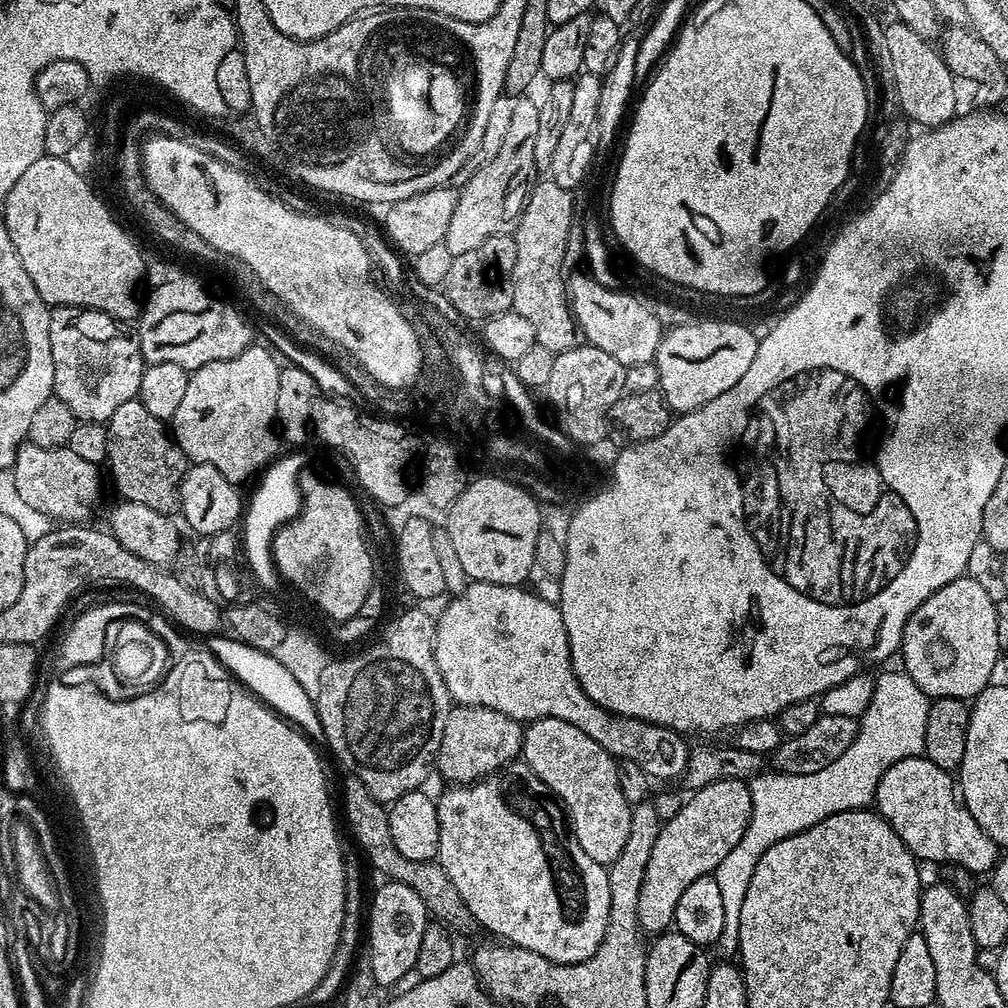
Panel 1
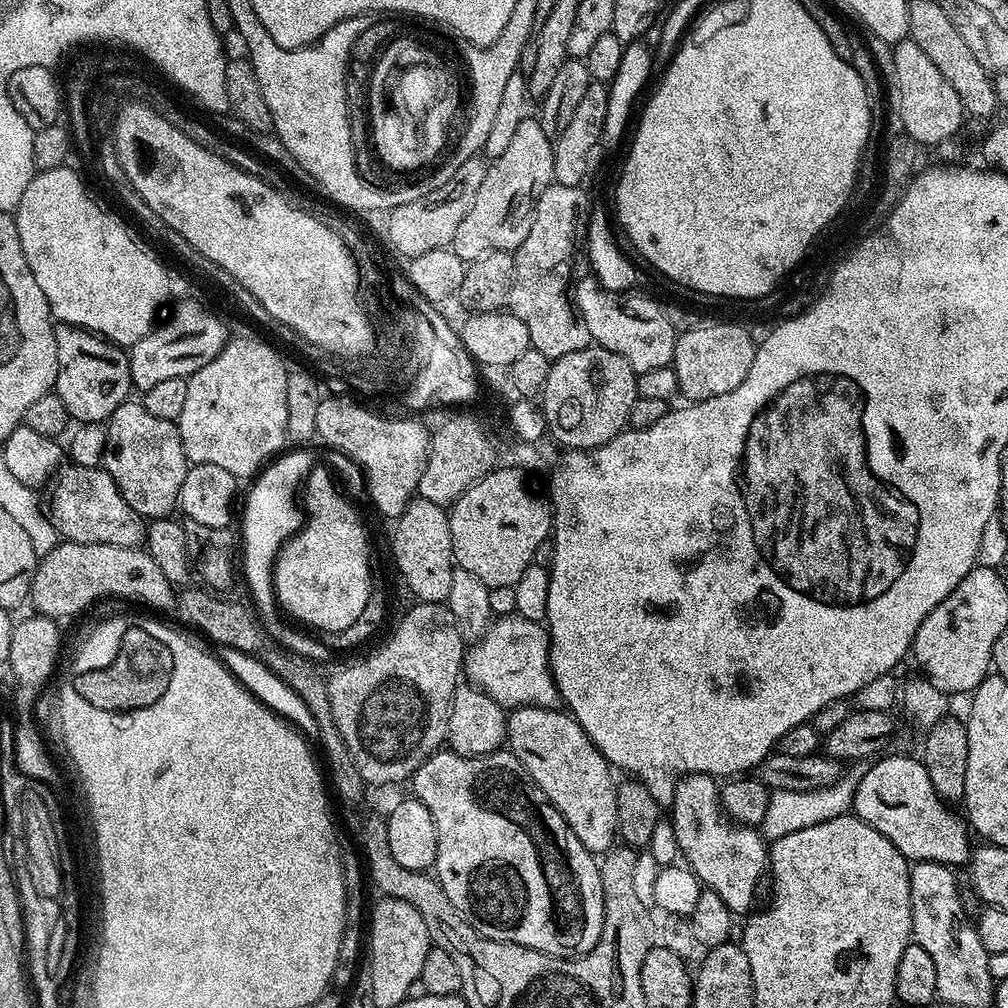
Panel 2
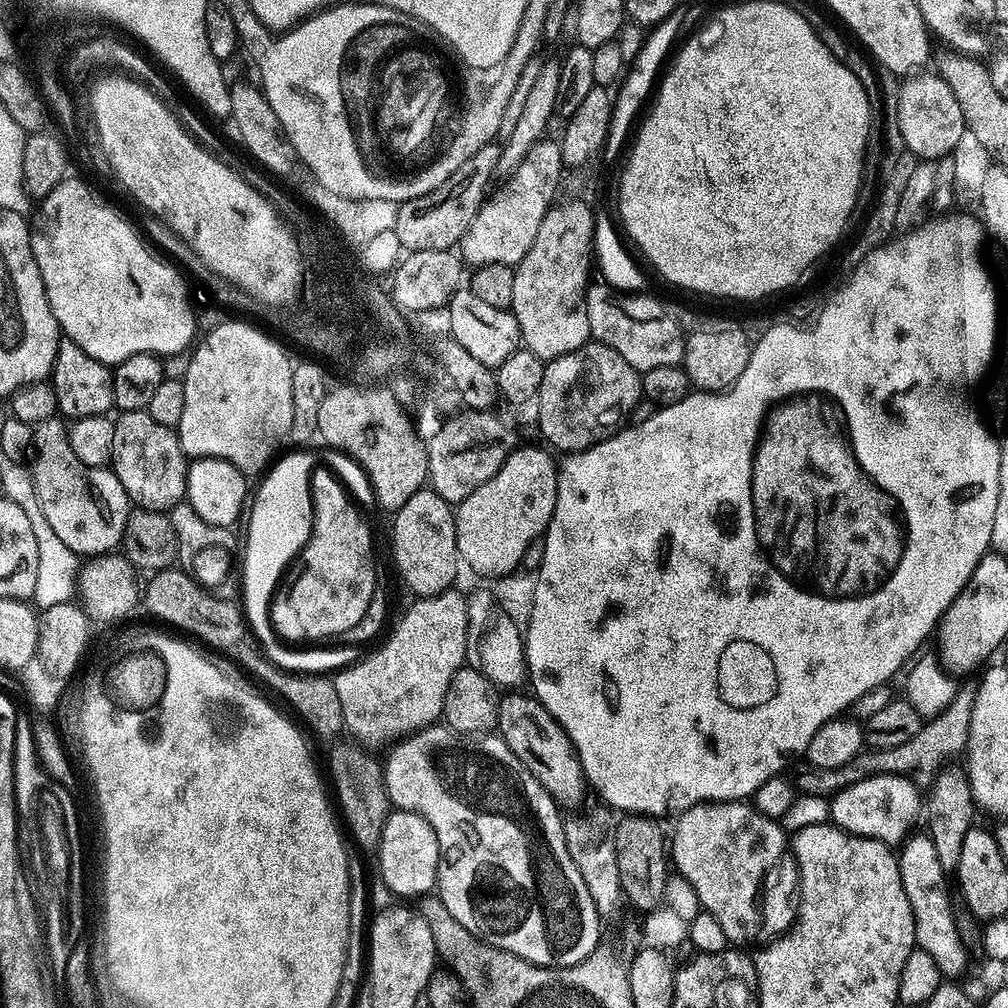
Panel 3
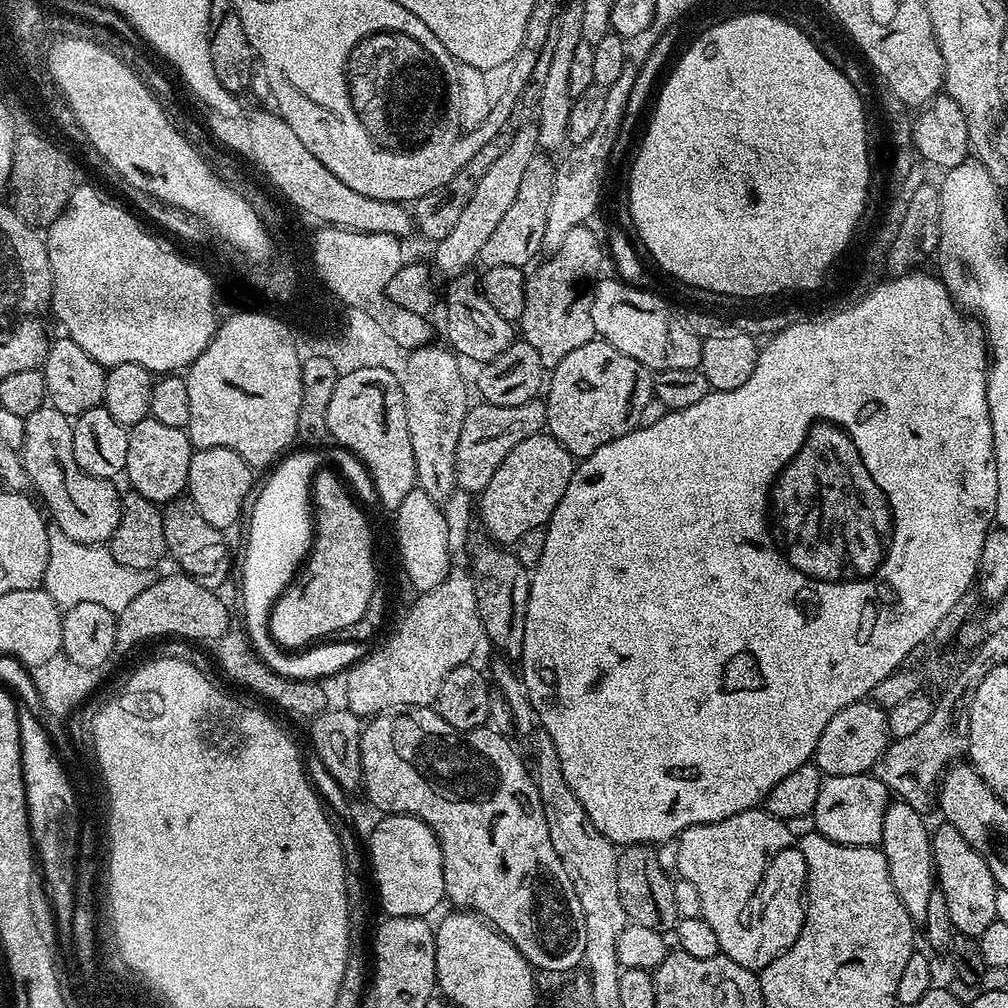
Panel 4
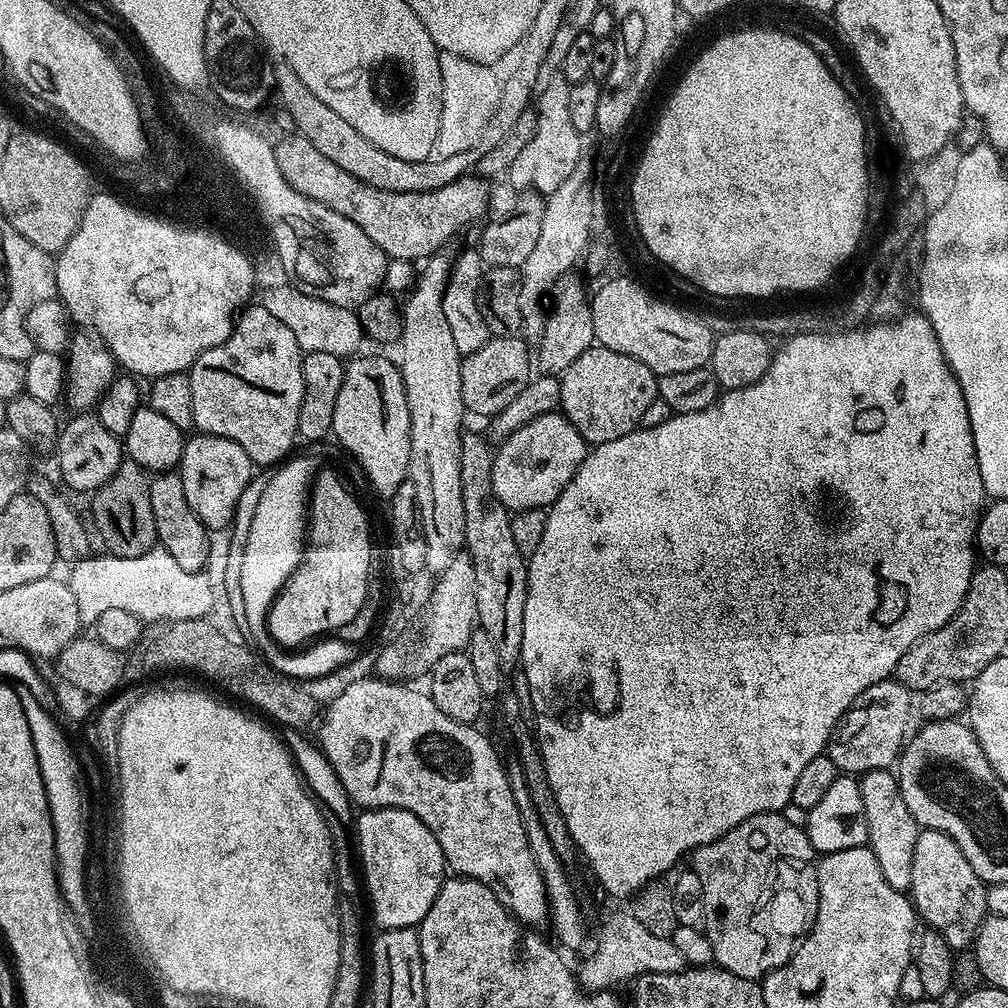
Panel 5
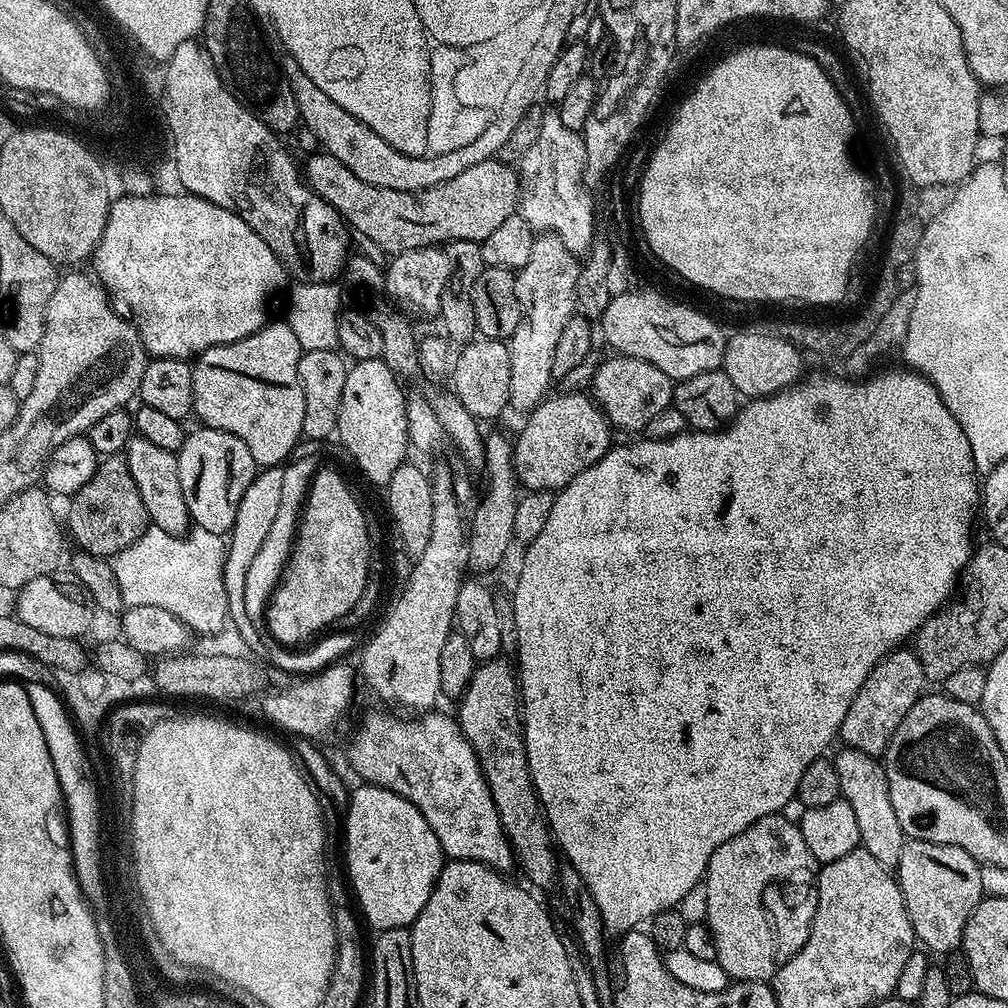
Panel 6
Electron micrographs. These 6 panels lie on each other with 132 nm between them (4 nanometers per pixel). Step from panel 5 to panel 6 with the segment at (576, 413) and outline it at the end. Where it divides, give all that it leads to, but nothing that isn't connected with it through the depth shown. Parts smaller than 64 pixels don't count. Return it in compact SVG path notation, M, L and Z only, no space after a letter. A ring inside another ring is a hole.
M609 355L609 360L600 360L592 379L590 395L607 416L613 429L621 428L624 432L643 433L646 422L654 418L654 414L662 414L662 410L672 407L672 389L674 382L658 366L650 366L650 362L642 362L633 356Z

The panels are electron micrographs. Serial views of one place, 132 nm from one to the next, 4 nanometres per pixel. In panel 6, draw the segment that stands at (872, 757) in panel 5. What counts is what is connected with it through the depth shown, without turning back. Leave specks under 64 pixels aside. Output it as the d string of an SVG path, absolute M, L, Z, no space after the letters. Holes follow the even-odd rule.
M901 646L886 658L882 658L870 670L866 682L862 682L862 690L850 702L850 710L846 710L846 718L842 718L839 739L845 745L859 752L879 757L888 749L894 730L898 730L898 722L906 718L910 706L919 700L925 691L926 677L918 662L915 651Z

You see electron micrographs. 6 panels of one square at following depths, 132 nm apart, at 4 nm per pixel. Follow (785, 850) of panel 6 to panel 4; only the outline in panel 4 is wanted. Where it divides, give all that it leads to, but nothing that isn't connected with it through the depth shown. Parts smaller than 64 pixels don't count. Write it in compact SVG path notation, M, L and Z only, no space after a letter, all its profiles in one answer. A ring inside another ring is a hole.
M757 806L734 814L730 818L722 818L722 822L710 822L690 826L686 831L681 832L676 844L676 868L680 876L696 891L696 900L700 903L699 915L710 922L714 929L714 935L718 938L718 946L726 958L738 962L738 966L752 968L760 953L760 937L755 927L748 928L743 920L744 911L748 903L756 896L756 891L761 891L764 875L768 864L774 854L778 854L783 848L793 847L794 838L790 834L785 821L774 818L763 807Z

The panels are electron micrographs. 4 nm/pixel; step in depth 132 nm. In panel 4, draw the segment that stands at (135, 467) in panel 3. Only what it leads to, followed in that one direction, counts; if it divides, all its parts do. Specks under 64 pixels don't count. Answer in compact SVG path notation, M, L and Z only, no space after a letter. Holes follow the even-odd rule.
M154 419L138 422L128 429L129 448L126 450L124 476L129 480L131 491L161 506L183 497L188 487L190 458L194 451L192 439L183 428L165 426Z

